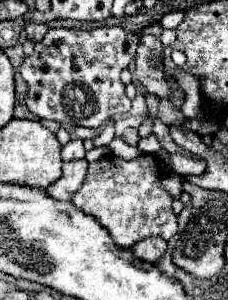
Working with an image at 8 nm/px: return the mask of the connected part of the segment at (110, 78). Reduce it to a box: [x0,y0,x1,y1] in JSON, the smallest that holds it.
[19,26,139,128]

